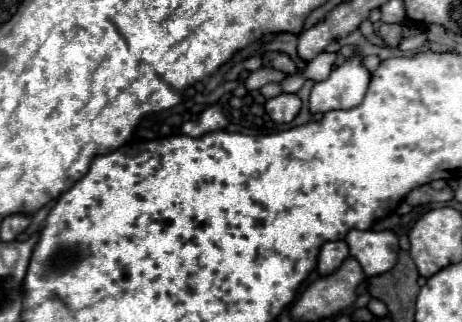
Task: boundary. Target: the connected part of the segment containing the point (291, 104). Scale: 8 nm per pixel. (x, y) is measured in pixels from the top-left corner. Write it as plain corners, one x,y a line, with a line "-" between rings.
282,93
282,95
274,97
274,99
268,99
264,107
266,107
266,113
270,115
272,121
276,121
276,123
290,123
298,115
300,105
302,103
300,103
298,95

